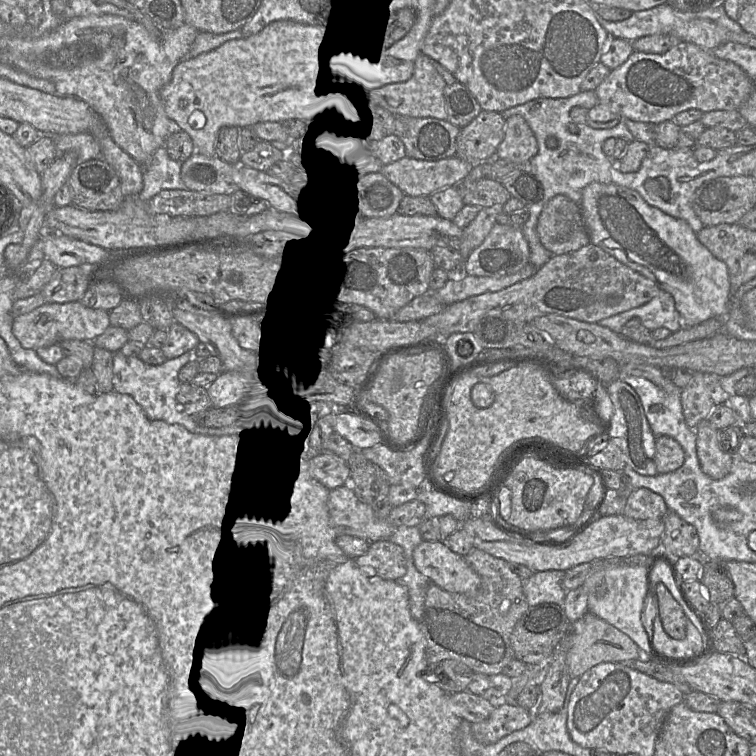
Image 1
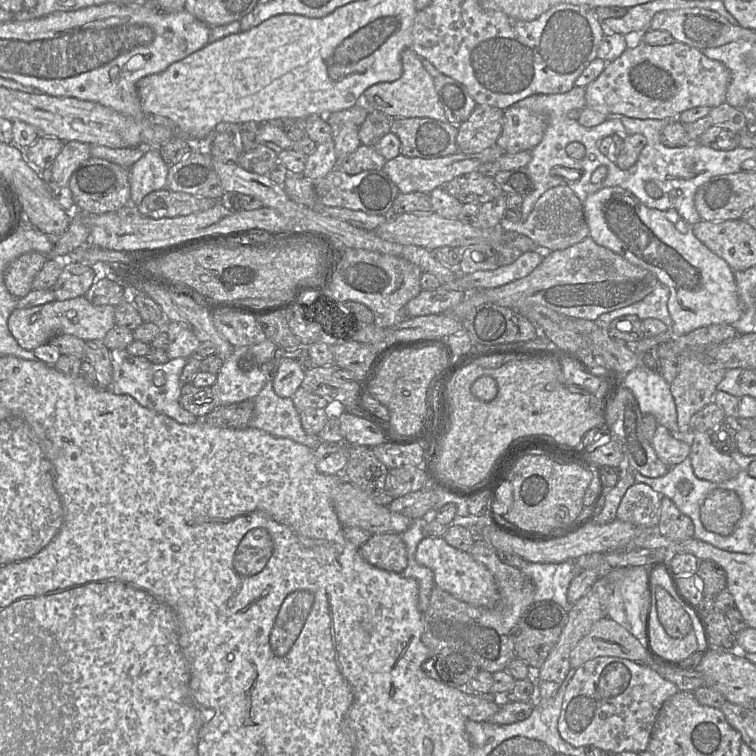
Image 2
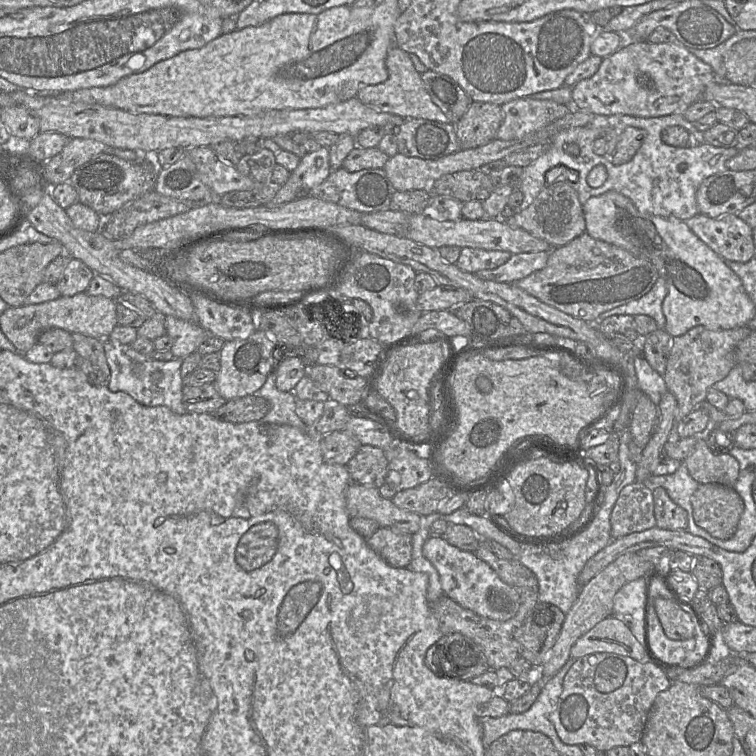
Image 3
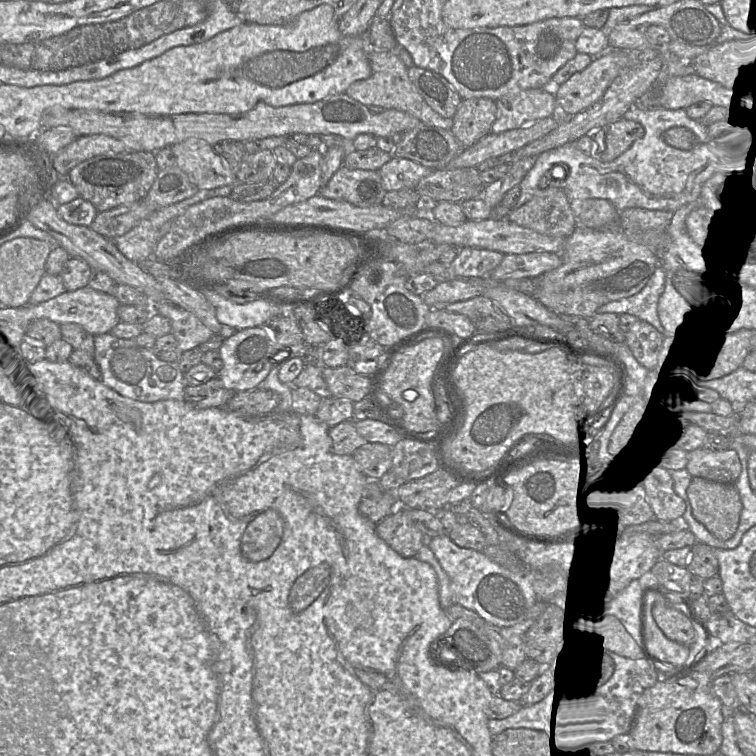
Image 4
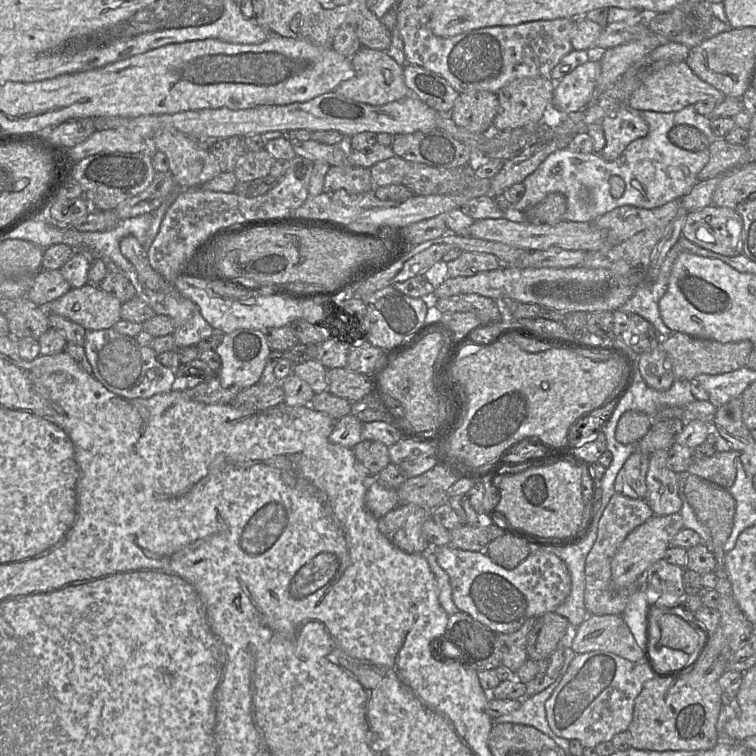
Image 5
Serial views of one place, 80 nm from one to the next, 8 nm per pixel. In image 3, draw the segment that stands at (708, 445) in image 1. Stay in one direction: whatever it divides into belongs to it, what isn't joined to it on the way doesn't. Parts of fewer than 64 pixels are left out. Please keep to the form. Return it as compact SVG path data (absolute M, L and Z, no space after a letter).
M705 434L699 436L693 452L684 463L699 484L719 483L733 487L739 477L738 460L729 453L714 453L707 445Z

